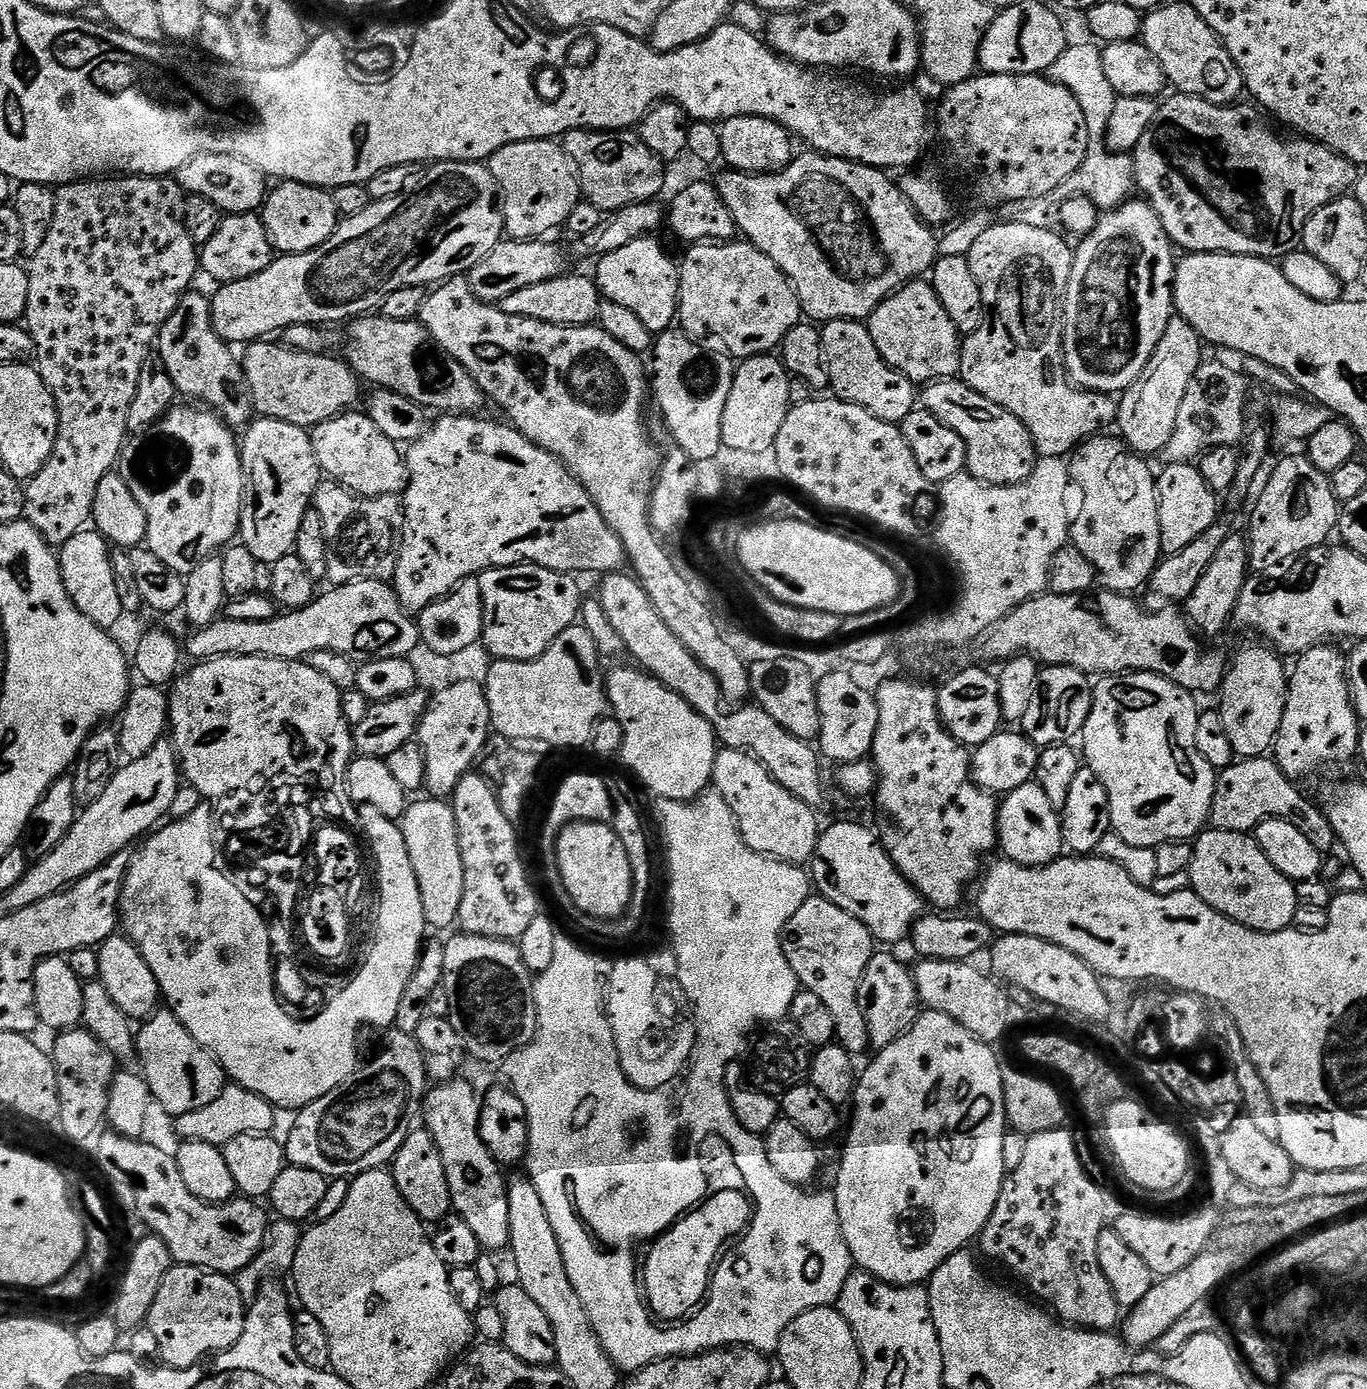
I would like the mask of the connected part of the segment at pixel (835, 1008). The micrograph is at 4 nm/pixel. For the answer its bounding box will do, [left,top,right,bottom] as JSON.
[782,894,874,1058]

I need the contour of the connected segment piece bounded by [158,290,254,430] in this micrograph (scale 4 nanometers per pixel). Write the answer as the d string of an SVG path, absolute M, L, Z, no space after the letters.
M189 290L178 302L178 306L162 326L158 337L158 358L164 363L166 374L174 382L177 393L181 397L189 396L189 401L199 402L215 412L229 428L233 430L247 429L254 419L254 409L252 407L252 391L246 382L243 363L238 362L230 345L223 340L214 330L212 325L212 301L207 295Z

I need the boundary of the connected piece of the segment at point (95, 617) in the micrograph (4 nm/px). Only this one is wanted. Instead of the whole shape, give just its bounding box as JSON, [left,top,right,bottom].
[58,530,126,630]

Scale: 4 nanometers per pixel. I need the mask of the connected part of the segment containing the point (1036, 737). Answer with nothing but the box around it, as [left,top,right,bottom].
[1022,664,1094,749]

